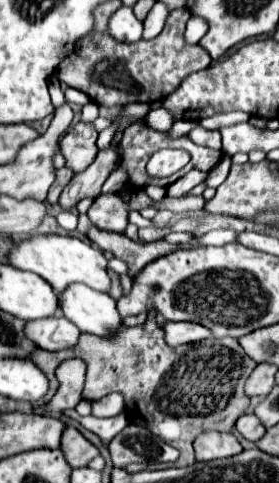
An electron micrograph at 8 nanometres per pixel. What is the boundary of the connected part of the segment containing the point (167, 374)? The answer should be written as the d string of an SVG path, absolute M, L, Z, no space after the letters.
M147 311L147 321L137 327L121 327L109 337L99 337L91 333L81 333L79 343L73 345L71 349L63 351L43 351L35 349L31 353L31 361L45 373L49 379L49 389L55 391L59 387L55 379L55 369L61 361L71 359L71 357L81 357L87 363L87 379L85 379L85 389L83 389L83 399L87 401L97 401L105 397L107 393L121 393L125 397L125 413L129 415L131 423L139 423L147 427L151 433L161 437L165 443L173 445L175 449L181 451L181 459L175 463L175 467L187 467L195 463L195 453L193 453L193 441L197 433L203 429L215 429L215 431L231 431L237 419L245 413L249 405L249 397L243 391L243 385L247 377L251 375L251 369L255 367L255 361L243 353L241 345L237 339L231 337L221 337L221 339L205 339L193 345L179 345L179 347L169 347L163 341L163 329L155 323L155 311Z

